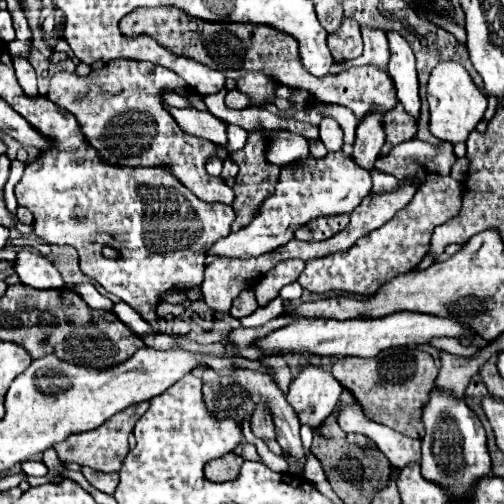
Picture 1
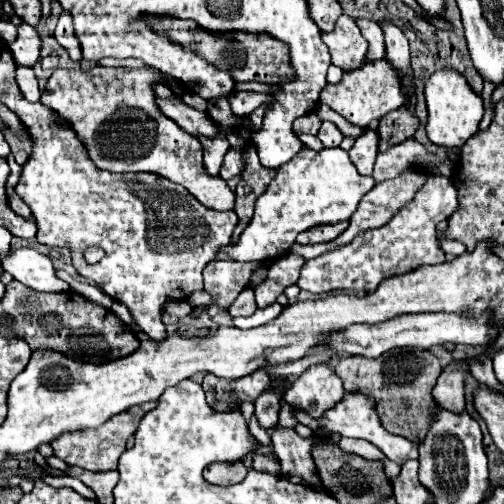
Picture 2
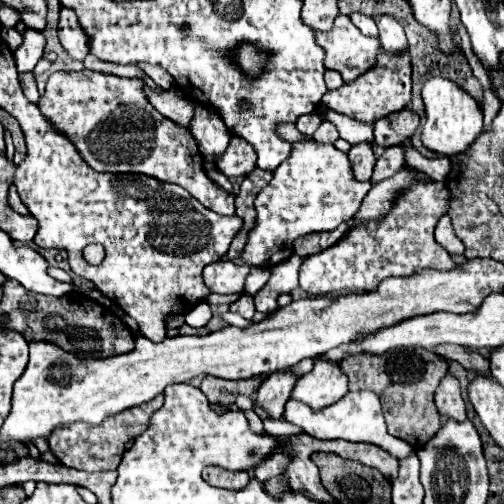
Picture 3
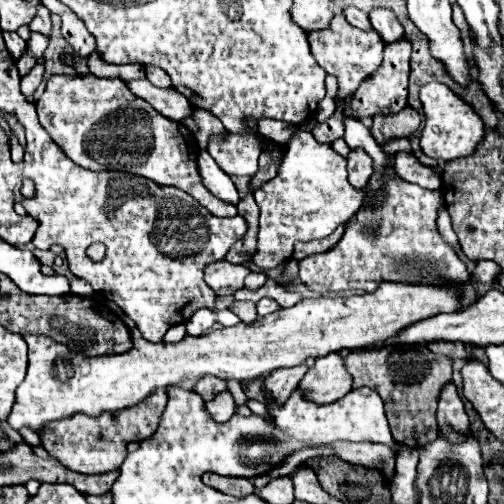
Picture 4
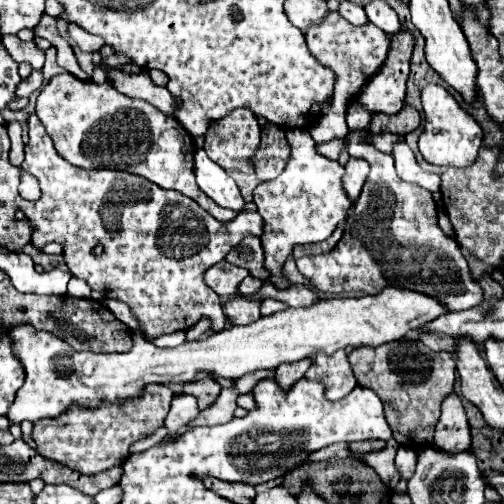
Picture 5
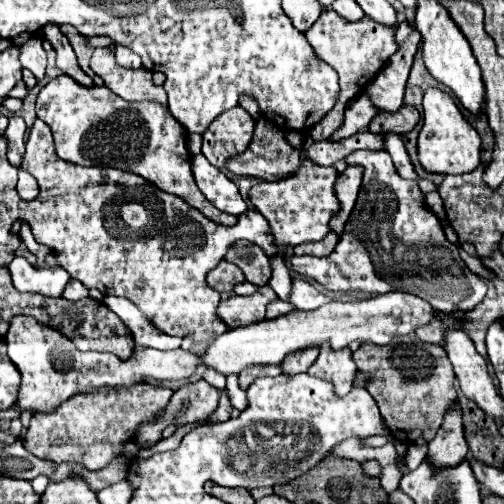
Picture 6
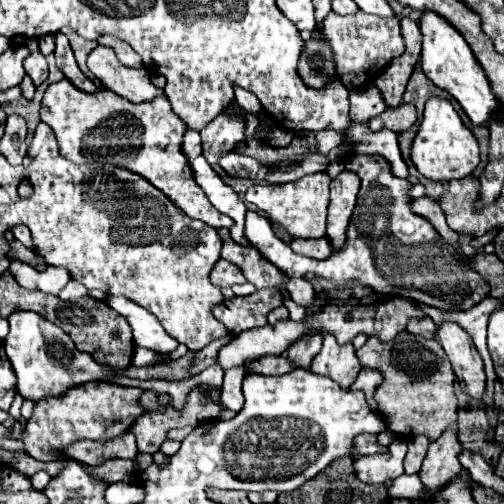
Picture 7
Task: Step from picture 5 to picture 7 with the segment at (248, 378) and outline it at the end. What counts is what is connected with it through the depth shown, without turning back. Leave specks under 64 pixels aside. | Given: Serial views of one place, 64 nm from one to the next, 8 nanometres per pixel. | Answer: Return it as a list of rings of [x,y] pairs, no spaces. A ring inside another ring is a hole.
[[[272,356],[264,358],[264,360],[256,360],[252,362],[248,368],[248,374],[264,374],[264,376],[280,376],[292,370],[292,364],[288,364],[288,360],[284,360],[284,356],[280,356],[280,360],[272,360]]]

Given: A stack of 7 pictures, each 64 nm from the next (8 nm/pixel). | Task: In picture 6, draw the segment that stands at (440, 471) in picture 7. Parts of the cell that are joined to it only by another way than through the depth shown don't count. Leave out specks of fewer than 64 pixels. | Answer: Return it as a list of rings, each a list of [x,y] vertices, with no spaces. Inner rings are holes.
[[[454,402],[448,408],[436,438],[428,442],[428,460],[438,468],[442,468],[458,464],[462,458],[466,458],[466,454],[468,454],[468,442],[464,436],[462,410],[460,404]]]

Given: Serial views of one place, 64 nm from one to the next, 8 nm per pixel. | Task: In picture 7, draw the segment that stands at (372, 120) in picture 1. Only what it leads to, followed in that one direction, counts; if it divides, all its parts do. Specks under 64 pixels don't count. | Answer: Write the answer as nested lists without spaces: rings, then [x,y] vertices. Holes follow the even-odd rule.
[[[344,170],[332,180],[330,188],[330,208],[328,208],[328,226],[326,236],[330,238],[334,250],[344,244],[344,232],[350,220],[350,214],[356,204],[356,194],[360,190],[360,178],[356,172]]]

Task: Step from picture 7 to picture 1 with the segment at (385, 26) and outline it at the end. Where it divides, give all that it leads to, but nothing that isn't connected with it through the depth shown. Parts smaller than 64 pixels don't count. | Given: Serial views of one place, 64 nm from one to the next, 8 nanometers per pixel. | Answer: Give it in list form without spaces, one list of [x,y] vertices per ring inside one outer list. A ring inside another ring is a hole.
[[[344,18],[340,30],[336,30],[334,34],[328,36],[328,48],[336,62],[358,58],[362,54],[360,26],[354,20]],[[324,120],[320,124],[320,140],[324,142],[328,152],[340,152],[342,150],[342,130],[334,120]]]

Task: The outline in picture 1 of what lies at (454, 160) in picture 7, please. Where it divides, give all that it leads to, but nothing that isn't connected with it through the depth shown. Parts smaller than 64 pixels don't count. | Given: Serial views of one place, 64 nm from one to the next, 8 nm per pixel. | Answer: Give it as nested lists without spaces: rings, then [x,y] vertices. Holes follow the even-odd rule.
[[[458,60],[440,62],[428,80],[428,102],[430,102],[430,132],[444,142],[464,142],[468,134],[482,120],[488,106],[486,94],[472,82],[470,74]]]

